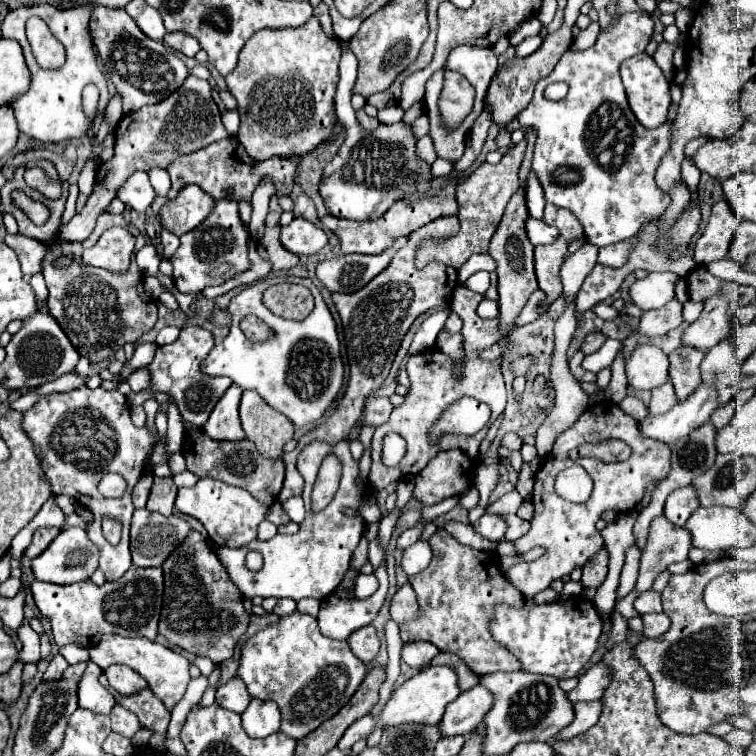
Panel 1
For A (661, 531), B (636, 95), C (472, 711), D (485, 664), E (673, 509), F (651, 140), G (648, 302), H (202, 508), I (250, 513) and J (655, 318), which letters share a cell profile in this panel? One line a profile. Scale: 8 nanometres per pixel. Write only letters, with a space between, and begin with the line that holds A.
A
B
C
D
E
F
G
H I
J

